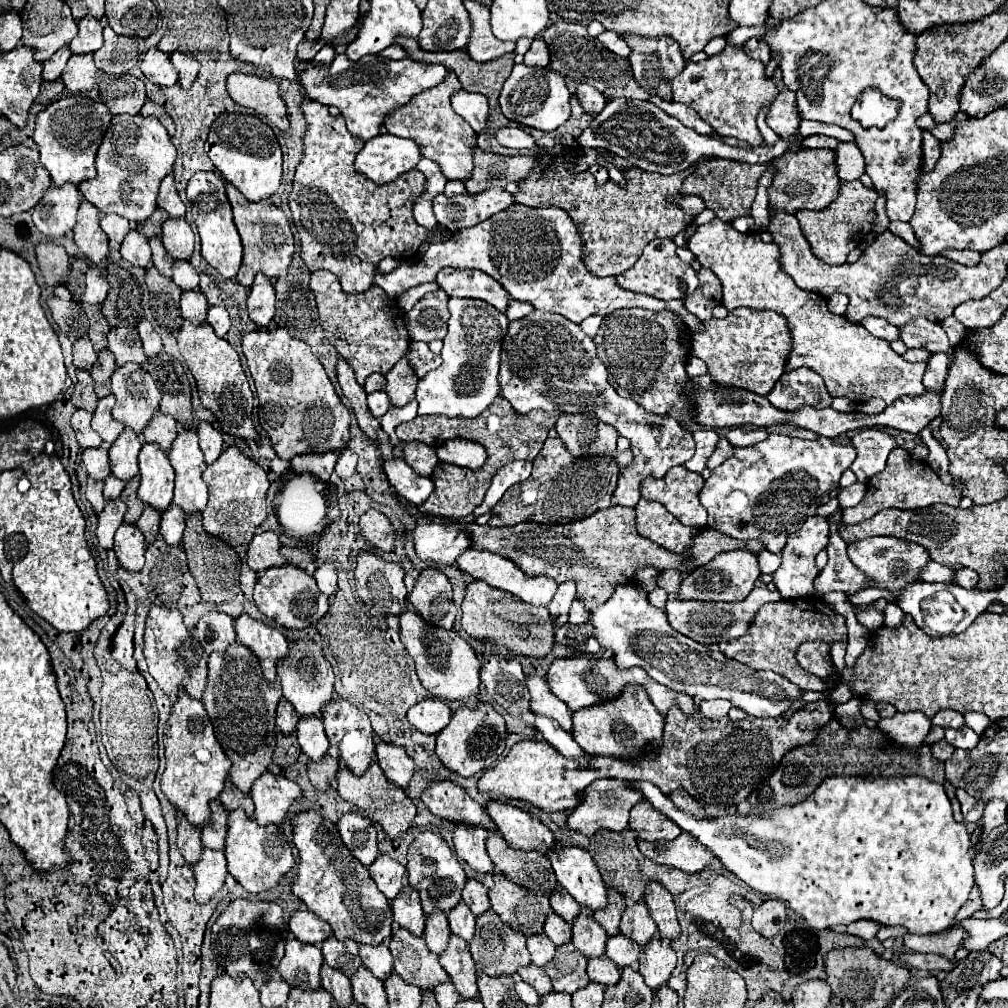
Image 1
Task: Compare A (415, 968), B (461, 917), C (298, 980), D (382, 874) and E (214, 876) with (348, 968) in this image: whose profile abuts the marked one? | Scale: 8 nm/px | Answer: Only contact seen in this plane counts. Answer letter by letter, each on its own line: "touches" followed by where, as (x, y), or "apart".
A: apart
B: apart
C: touches (322, 955)
D: apart
E: apart

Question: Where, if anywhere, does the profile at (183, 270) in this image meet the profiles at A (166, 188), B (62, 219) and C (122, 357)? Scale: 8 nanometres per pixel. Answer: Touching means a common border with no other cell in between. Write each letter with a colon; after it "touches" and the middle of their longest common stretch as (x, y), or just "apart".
A: apart
B: apart
C: apart

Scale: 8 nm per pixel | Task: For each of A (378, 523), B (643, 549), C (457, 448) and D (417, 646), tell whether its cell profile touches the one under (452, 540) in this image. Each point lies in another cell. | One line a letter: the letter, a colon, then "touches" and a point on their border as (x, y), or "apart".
A: apart
B: touches (449, 526)
C: apart
D: apart

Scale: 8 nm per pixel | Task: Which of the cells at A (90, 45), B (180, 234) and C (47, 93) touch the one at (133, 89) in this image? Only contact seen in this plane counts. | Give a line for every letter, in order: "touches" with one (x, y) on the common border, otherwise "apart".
A: apart
B: apart
C: apart

